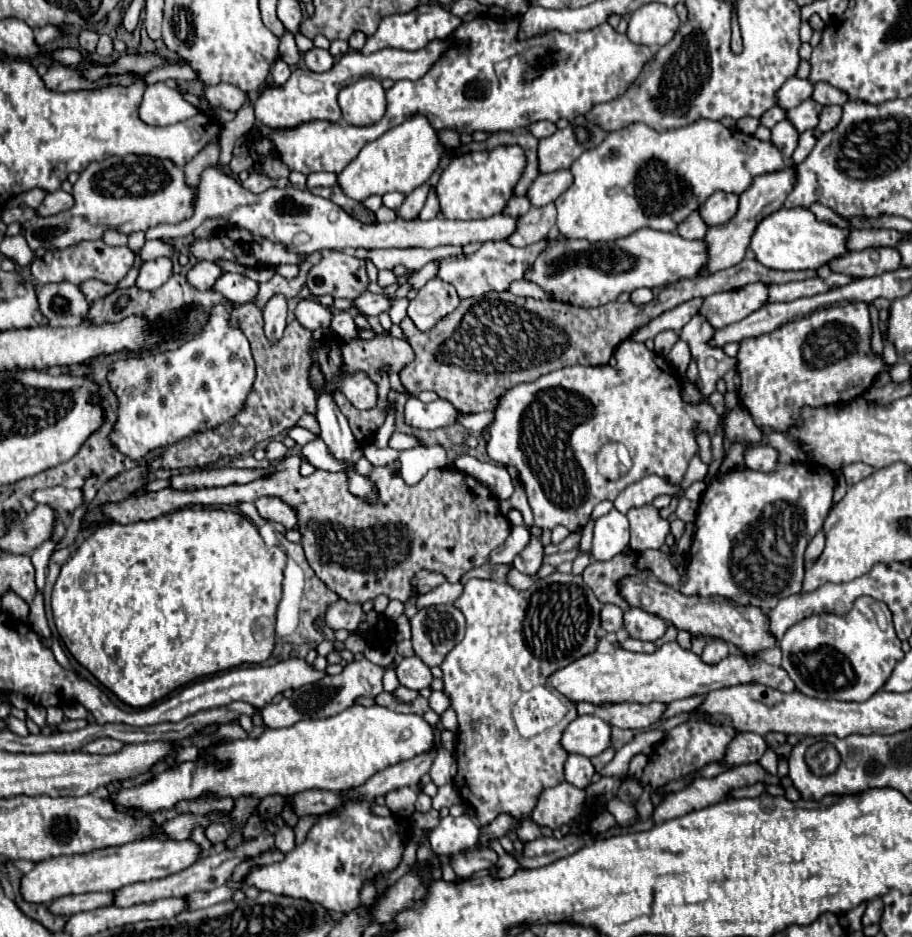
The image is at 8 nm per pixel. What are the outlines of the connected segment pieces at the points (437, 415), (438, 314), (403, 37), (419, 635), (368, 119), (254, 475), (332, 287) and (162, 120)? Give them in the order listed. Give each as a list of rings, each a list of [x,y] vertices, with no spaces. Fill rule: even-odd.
[[[412,397],[404,405],[404,421],[410,427],[418,429],[438,429],[446,425],[454,425],[458,411],[444,399],[422,403],[418,397]]]
[[[438,277],[430,279],[410,301],[408,317],[420,331],[432,329],[444,315],[452,313],[460,303],[454,287]]]
[[[428,3],[425,5],[418,5],[414,11],[404,13],[404,15],[388,15],[382,19],[378,31],[366,39],[366,45],[362,47],[360,53],[370,55],[374,51],[392,47],[392,49],[404,49],[404,51],[418,51],[422,47],[426,47],[430,41],[434,39],[444,39],[448,37],[458,25],[462,23],[460,17],[452,15],[448,9],[444,9],[442,5],[436,3]]]
[[[454,605],[424,607],[410,619],[410,623],[414,653],[428,667],[438,667],[464,639],[464,615]]]
[[[364,77],[338,93],[338,105],[342,109],[342,119],[350,125],[372,125],[382,119],[386,111],[386,97],[380,81]]]
[[[220,467],[220,469],[198,469],[190,473],[180,473],[170,477],[170,489],[176,491],[194,491],[200,487],[226,487],[230,483],[250,483],[254,479],[266,477],[270,469],[234,469],[234,467]]]
[[[324,251],[322,259],[308,271],[306,287],[314,297],[330,293],[334,297],[356,299],[368,287],[366,265],[350,253]]]
[[[154,83],[146,89],[140,119],[148,125],[172,125],[194,117],[194,105],[190,105],[178,89],[164,83]]]

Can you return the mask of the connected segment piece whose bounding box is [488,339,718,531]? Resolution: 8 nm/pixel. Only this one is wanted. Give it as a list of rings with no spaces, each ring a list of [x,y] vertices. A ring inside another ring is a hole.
[[[624,339],[615,348],[614,356],[617,360],[614,367],[608,364],[574,365],[542,375],[532,383],[522,383],[510,389],[496,409],[496,419],[488,441],[488,455],[498,463],[514,465],[518,469],[534,513],[534,525],[542,529],[564,525],[570,531],[580,531],[600,501],[614,501],[626,485],[642,479],[648,473],[668,477],[670,483],[682,483],[688,461],[698,455],[696,433],[692,431],[694,423],[698,423],[698,431],[708,431],[714,435],[718,423],[714,407],[710,403],[684,403],[680,397],[680,381],[664,357],[648,351],[644,343],[632,339]],[[610,441],[624,443],[632,457],[632,469],[618,481],[604,479],[596,467],[596,453],[604,443]]]

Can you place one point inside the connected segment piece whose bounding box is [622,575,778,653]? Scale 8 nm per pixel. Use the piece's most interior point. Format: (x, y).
(746, 627)

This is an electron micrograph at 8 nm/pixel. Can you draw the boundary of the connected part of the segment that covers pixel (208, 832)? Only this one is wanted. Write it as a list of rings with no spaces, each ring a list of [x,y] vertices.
[[[212,823],[204,829],[204,835],[210,843],[218,843],[218,841],[226,841],[228,839],[228,829],[222,823]]]

